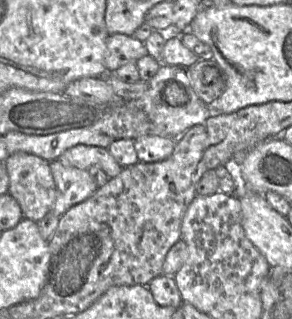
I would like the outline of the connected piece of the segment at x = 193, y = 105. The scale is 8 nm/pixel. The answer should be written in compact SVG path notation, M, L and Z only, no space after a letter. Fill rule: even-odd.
M162 64L160 69L158 70L157 74L148 81L148 89L139 99L131 100L131 101L122 101L122 100L116 98L116 101L117 102L132 102L133 105L135 105L136 107L138 107L139 109L144 111L145 114L148 116L148 118L154 125L154 135L152 135L152 136L160 136L160 137L168 137L168 138L172 138L172 139L178 139L188 129L190 129L191 127L193 127L195 125L205 122L210 117L210 111L208 109L207 104L204 103L197 96L197 94L195 93L195 91L192 87L190 79L187 75L187 68L183 68L180 66L170 66L170 65ZM170 81L176 81L176 82L180 83L185 88L185 90L188 94L188 101L185 105L173 107L173 106L170 106L169 104L167 104L166 101L164 100L163 92L164 92L164 89L165 89L167 83Z

